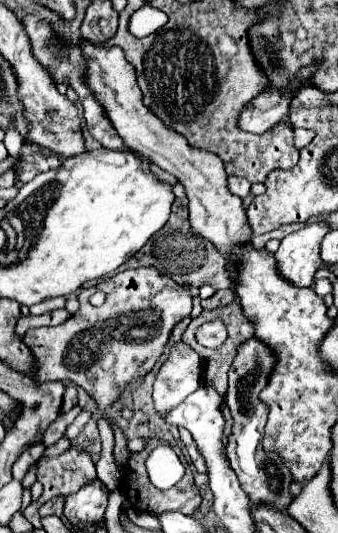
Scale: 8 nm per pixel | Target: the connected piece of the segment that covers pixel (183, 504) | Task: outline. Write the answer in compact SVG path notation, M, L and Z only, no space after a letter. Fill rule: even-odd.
M146 439L146 449L140 451L140 453L132 453L132 455L130 455L128 463L126 463L124 469L122 469L120 489L124 491L128 503L130 503L136 511L150 513L150 515L158 515L158 513L166 513L166 511L180 511L180 513L184 513L184 515L194 515L194 511L196 511L196 509L200 507L200 503L202 503L202 497L200 497L198 487L194 485L194 477L192 477L192 471L190 471L190 467L188 467L188 461L184 459L184 455L182 455L180 451L178 451L178 455L180 455L180 459L182 459L182 463L184 463L184 467L186 467L186 473L184 473L184 477L178 481L178 485L162 491L162 489L156 489L156 487L150 483L150 479L148 479L148 471L146 471L146 467L144 467L144 461L146 461L146 457L150 455L150 451L156 449L156 447L162 445L162 443L164 443L164 441L160 441L160 439Z

